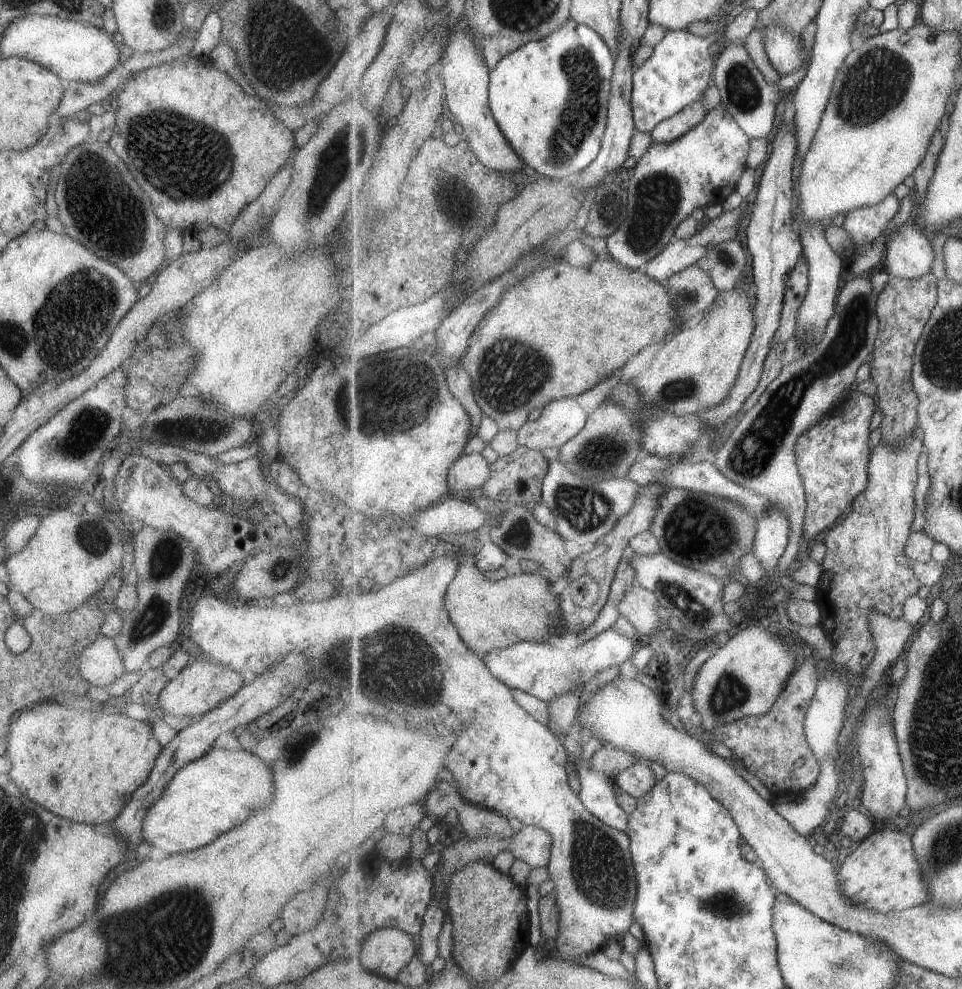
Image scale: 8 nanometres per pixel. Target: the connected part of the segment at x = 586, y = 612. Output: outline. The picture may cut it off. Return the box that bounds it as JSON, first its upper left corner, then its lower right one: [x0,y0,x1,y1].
[560,483,669,636]

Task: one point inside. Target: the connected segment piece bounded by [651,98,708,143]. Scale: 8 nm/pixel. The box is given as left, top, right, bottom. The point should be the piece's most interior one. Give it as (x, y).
(691, 116)

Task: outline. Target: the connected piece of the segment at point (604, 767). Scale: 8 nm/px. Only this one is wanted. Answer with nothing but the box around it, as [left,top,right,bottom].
[589,746,638,780]

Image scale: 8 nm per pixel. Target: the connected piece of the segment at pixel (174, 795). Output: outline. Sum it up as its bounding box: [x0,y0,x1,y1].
[142,748,273,856]

